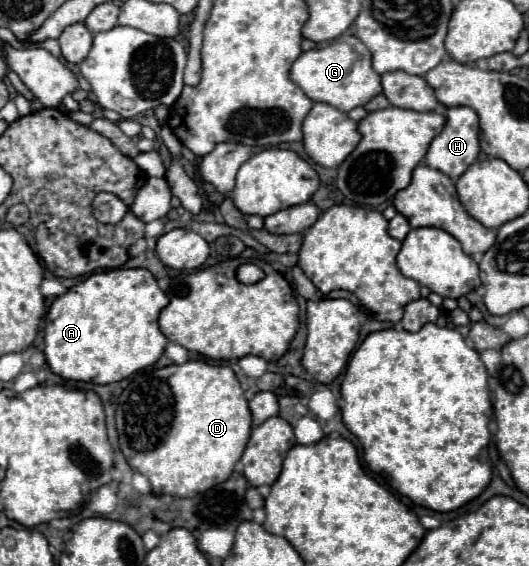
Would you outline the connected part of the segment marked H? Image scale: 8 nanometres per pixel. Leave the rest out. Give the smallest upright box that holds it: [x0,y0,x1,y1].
[426,106,480,180]

